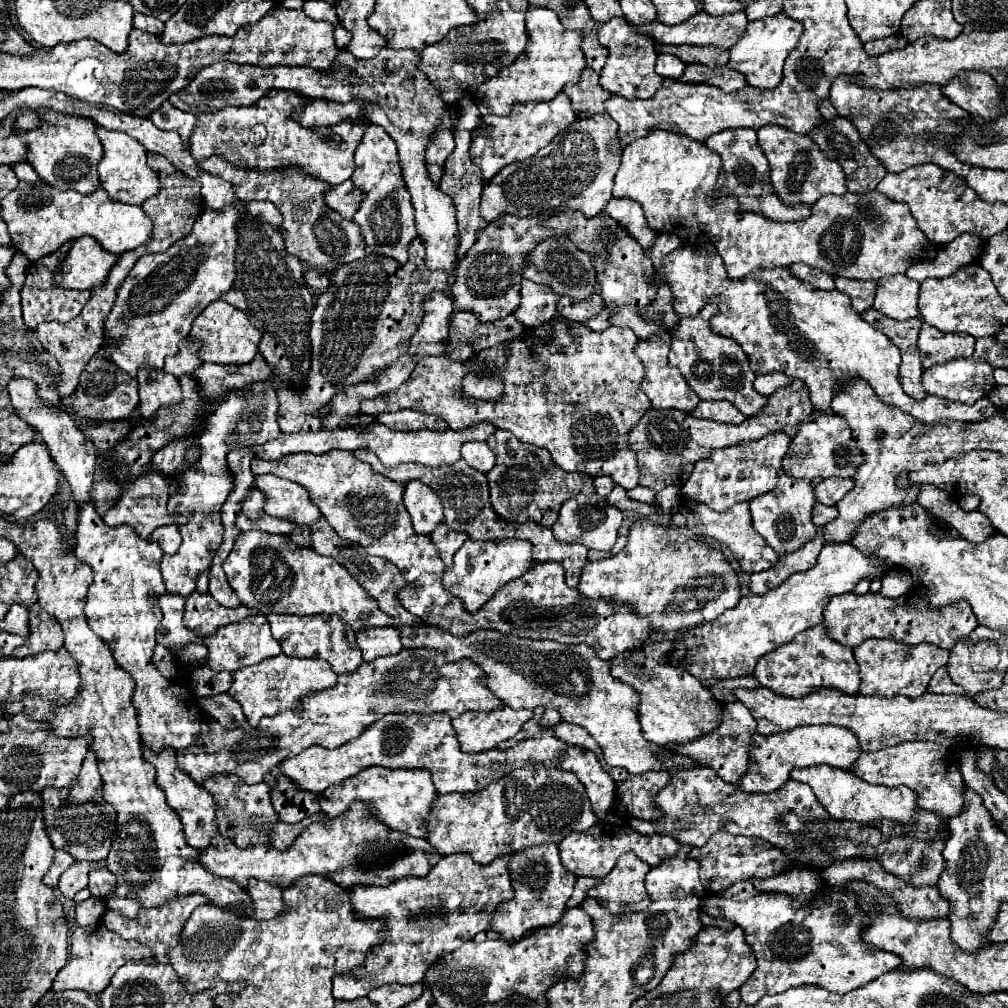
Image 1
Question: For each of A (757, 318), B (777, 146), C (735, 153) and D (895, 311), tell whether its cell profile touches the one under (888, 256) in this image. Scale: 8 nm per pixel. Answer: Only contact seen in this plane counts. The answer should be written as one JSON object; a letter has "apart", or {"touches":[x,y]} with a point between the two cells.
{"A":{"touches":[723,261]},"B":{"touches":[828,194]},"C":{"touches":[737,201]},"D":{"touches":[890,275]}}

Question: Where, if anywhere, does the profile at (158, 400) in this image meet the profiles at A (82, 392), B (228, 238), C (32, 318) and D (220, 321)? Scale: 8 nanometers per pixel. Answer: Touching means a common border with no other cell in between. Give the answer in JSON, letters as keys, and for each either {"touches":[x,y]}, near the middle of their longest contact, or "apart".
{"A":{"touches":[138,394]},"B":{"touches":[149,370]},"C":"apart","D":"apart"}

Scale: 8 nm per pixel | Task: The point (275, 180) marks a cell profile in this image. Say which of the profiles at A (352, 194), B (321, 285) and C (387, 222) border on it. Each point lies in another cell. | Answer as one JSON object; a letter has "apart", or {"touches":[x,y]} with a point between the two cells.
{"A":{"touches":[333,208]},"B":{"touches":[321,270]},"C":{"touches":[361,234]}}

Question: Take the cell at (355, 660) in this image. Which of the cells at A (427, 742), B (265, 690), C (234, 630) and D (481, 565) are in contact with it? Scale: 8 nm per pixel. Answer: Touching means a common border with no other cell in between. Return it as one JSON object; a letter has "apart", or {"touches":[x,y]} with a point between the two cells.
{"A":"apart","B":{"touches":[315,658]},"C":{"touches":[273,635]},"D":"apart"}

